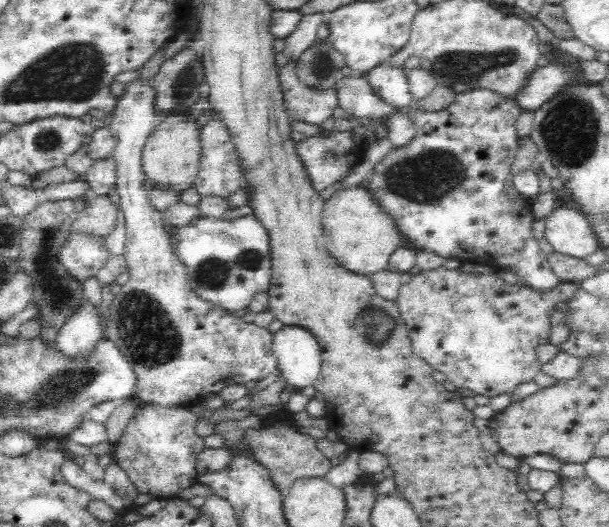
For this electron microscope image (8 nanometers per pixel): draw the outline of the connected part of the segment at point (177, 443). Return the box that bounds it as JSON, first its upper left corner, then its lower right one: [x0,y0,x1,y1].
[111,401,205,500]

